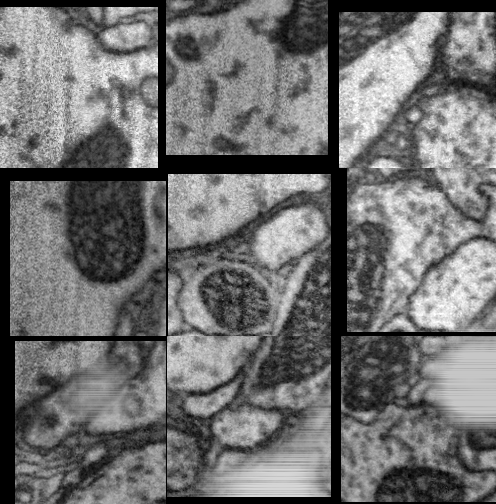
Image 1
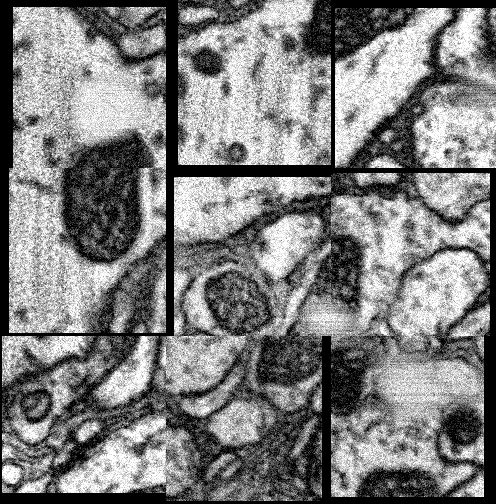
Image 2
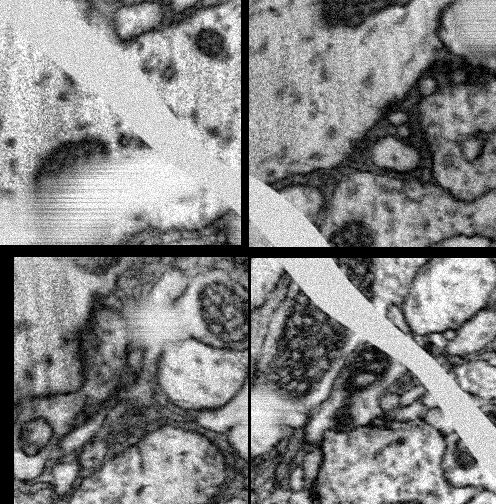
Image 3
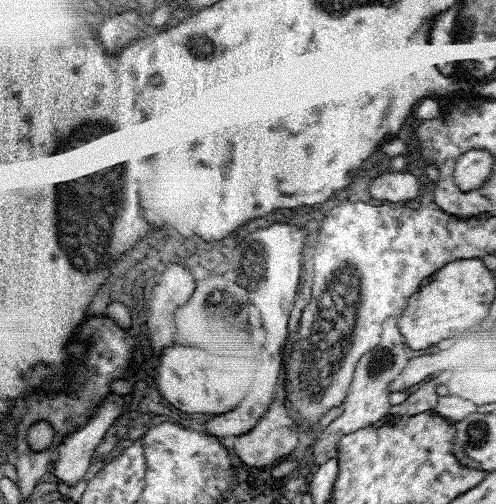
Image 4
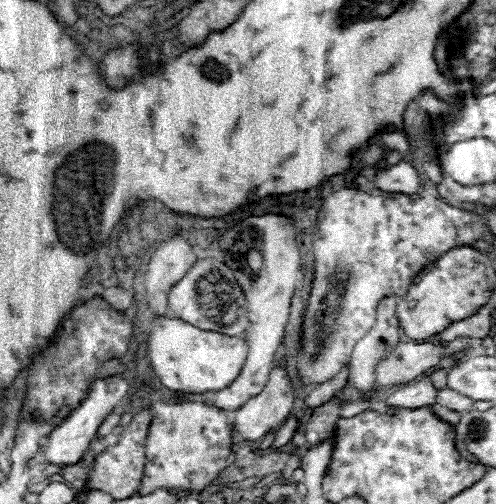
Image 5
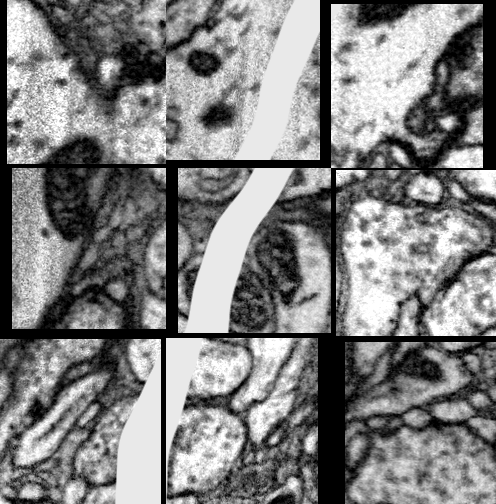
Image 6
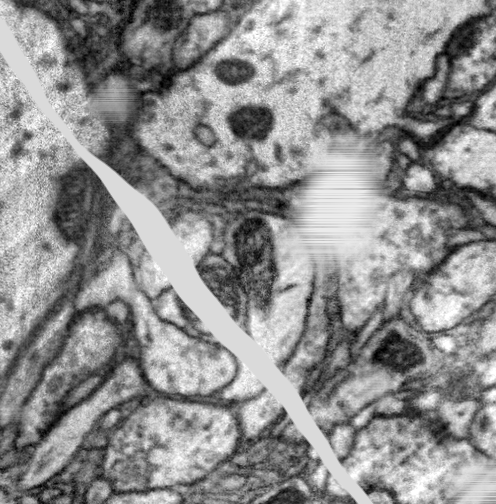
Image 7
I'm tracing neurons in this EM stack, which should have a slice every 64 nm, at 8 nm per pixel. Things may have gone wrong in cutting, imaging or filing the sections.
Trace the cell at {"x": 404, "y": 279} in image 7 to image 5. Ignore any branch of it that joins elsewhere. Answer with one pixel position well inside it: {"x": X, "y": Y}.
{"x": 378, "y": 344}

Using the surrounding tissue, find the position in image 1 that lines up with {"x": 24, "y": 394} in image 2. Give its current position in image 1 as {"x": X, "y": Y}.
{"x": 37, "y": 411}

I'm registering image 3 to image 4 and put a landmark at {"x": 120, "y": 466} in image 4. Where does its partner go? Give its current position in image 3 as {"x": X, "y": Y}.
{"x": 118, "y": 466}

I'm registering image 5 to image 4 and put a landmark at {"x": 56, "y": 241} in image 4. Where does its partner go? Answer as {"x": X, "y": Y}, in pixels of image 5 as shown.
{"x": 53, "y": 230}

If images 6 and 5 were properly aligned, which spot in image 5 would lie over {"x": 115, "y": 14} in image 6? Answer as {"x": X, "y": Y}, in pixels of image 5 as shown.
{"x": 118, "y": 21}

